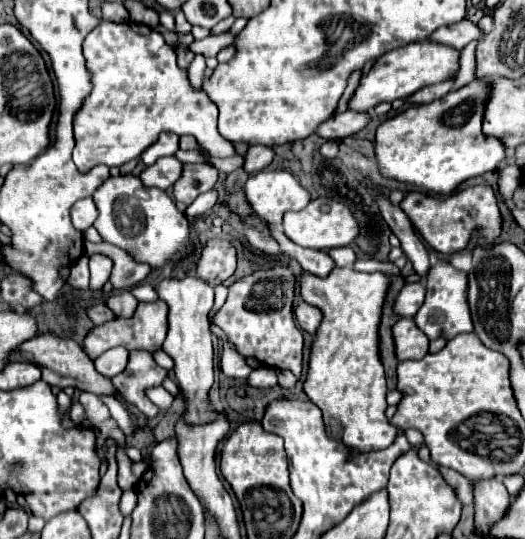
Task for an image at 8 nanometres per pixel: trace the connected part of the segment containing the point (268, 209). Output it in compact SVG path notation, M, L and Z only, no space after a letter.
M258 171L244 183L252 209L272 225L280 225L286 211L300 211L310 203L310 193L288 171Z

